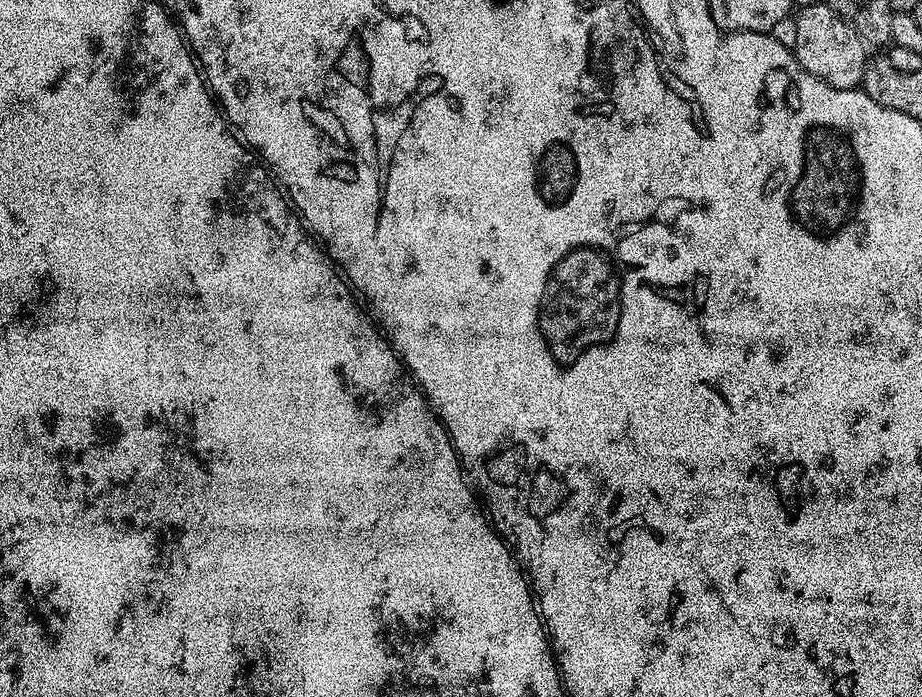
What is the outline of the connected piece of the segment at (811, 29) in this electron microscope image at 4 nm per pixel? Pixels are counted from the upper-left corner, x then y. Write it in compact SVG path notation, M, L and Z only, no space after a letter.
M825 2L806 7L800 14L797 13L795 19L797 28L793 52L799 65L834 89L857 87L863 81L870 50L858 29Z

